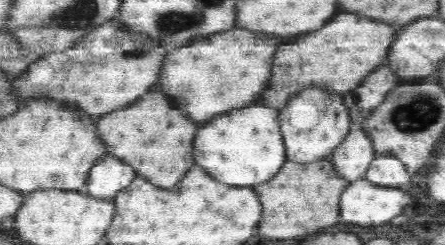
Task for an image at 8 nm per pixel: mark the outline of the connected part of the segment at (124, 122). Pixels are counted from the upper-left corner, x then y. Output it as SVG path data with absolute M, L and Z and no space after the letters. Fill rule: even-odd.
M160 93L141 95L137 97L137 101L133 101L133 105L123 107L119 111L109 111L101 115L97 121L97 133L105 145L107 155L119 157L129 167L133 167L139 177L165 189L179 183L179 179L193 165L191 159L191 137L195 137L193 127L195 123L185 119L185 115L179 109L175 109L175 106ZM155 119L159 121L157 125L161 127L159 135Z

